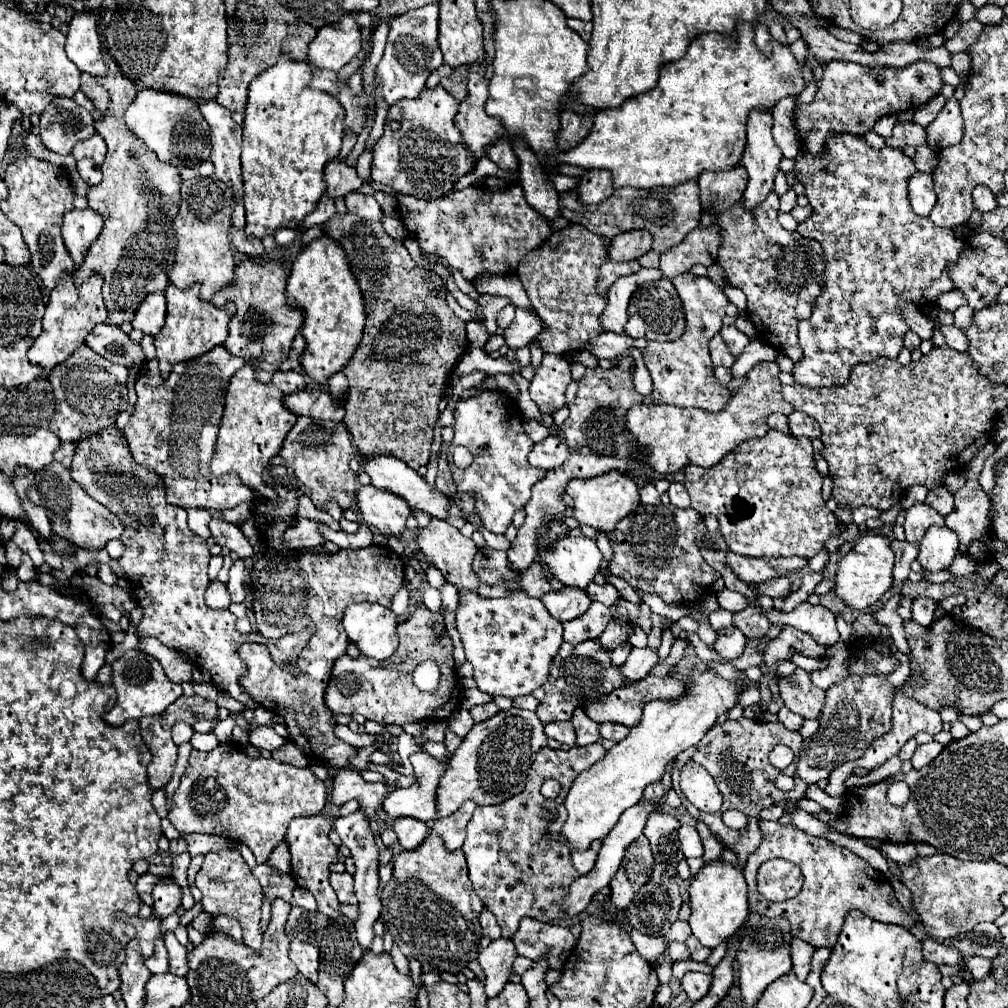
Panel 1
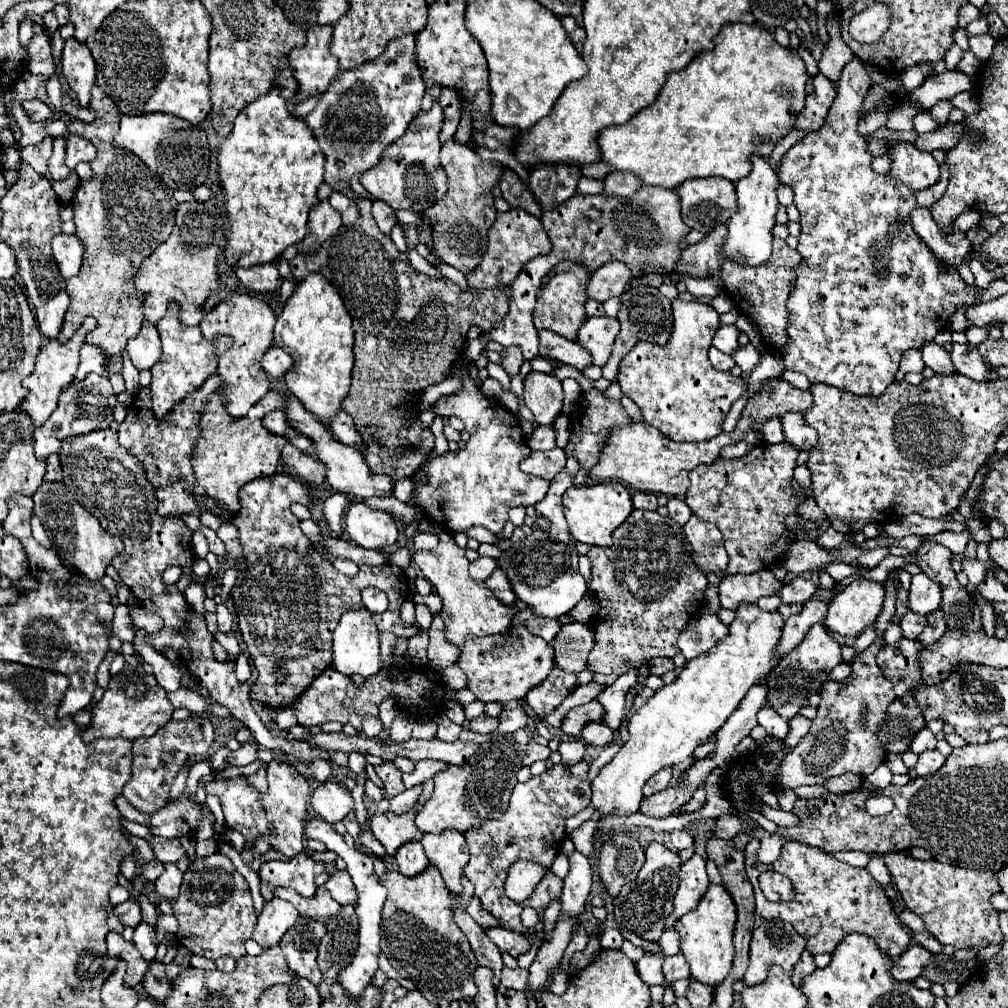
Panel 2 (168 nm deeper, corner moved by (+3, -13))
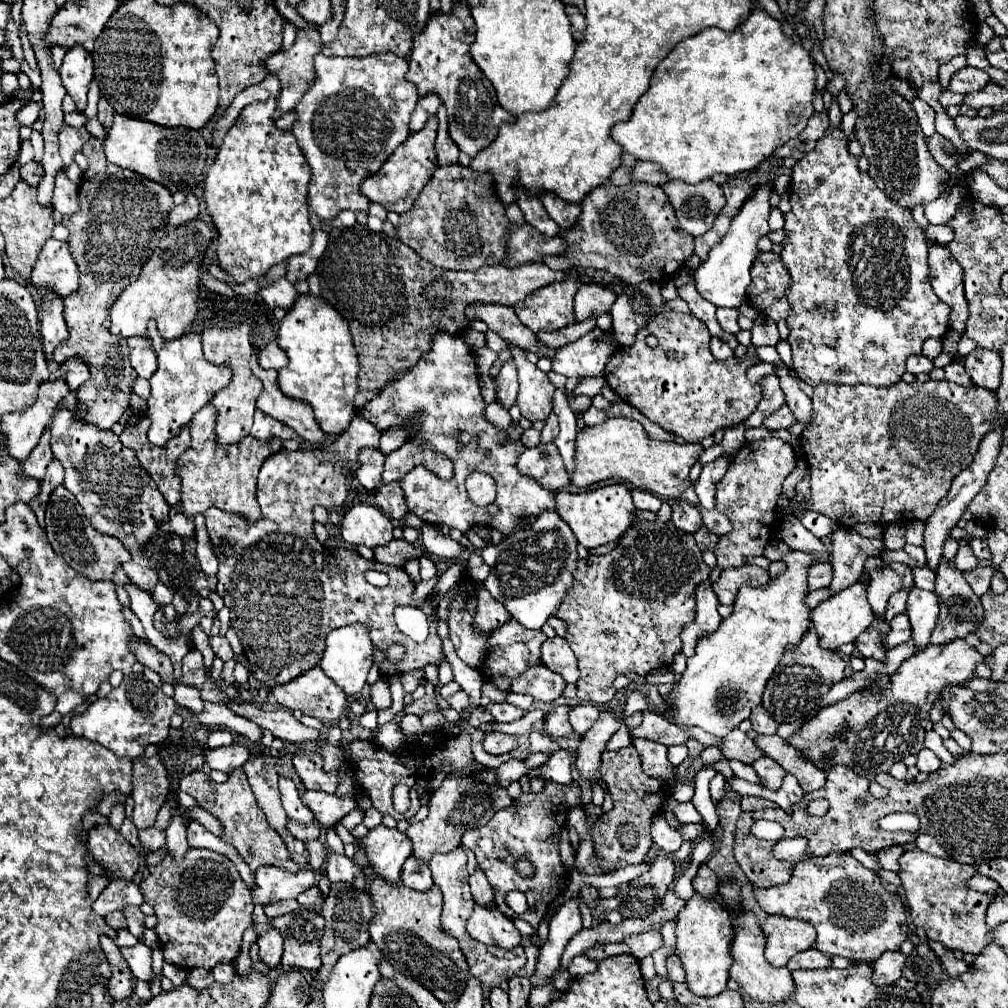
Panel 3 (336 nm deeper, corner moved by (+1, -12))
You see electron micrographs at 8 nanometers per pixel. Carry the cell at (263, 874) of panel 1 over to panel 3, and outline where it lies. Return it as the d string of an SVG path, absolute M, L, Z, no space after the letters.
M267 928L263 930L263 934L257 938L257 946L259 946L259 956L265 964L269 964L271 968L277 966L281 962L281 954L283 954L283 936L277 928Z

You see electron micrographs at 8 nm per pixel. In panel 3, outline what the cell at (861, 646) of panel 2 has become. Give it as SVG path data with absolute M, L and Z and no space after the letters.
M887 564L883 566L883 570L871 572L871 580L869 580L869 588L867 588L867 598L869 598L869 604L871 604L877 620L885 618L887 600L897 590L901 590L901 576L897 576Z

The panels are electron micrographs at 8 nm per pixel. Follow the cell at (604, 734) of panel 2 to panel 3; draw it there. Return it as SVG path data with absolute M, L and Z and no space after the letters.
M581 704L581 706L573 706L569 712L569 720L571 726L577 734L585 736L587 730L591 730L591 726L595 724L595 720L599 718L599 708L593 704Z

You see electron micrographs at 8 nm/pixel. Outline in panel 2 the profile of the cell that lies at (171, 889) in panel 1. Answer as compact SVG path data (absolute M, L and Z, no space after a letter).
M165 863L163 867L165 869L163 869L161 877L155 883L155 891L161 893L161 895L165 895L167 899L175 899L177 893L179 893L179 885L181 885L183 873L179 871L177 863Z

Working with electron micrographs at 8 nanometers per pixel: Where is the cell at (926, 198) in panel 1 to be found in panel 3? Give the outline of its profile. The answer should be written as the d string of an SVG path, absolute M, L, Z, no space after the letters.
M929 242L929 278L935 294L953 308L949 316L951 332L965 330L969 316L965 292L963 292L963 268L955 262L945 244Z

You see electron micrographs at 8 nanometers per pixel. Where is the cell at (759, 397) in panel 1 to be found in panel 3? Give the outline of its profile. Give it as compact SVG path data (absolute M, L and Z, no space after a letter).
M611 418L599 426L589 426L583 432L579 432L575 444L577 470L571 482L577 488L587 488L601 480L619 478L633 484L635 488L653 492L657 496L687 500L693 506L697 504L697 496L689 480L689 470L705 452L705 448L699 442L677 444L653 440L639 422L627 418Z

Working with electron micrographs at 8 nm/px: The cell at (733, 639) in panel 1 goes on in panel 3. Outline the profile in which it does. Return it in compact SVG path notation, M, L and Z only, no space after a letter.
M705 580L697 586L695 592L695 600L697 600L697 614L695 620L691 624L683 626L681 632L681 640L683 640L683 654L685 656L693 656L695 646L699 642L699 638L709 636L711 632L715 632L721 624L721 616L717 612L719 600L711 588L711 580Z

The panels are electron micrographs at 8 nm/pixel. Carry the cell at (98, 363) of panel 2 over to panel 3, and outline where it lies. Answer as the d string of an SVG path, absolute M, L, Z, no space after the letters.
M69 358L55 372L51 372L51 380L57 380L57 378L63 378L69 384L69 388L75 392L83 386L85 380L89 380L89 368L87 364L83 364L83 360Z

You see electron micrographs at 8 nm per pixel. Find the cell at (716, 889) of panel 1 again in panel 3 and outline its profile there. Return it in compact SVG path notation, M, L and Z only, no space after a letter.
M693 894L687 906L677 916L677 956L687 972L687 986L697 996L717 996L727 988L729 968L733 964L733 922L729 910L715 896Z

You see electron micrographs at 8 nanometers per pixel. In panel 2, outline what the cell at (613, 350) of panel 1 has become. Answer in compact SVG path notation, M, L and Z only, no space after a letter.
M549 329L539 331L539 357L551 357L557 359L559 363L577 367L579 371L591 365L589 355L577 345L575 341L569 341Z

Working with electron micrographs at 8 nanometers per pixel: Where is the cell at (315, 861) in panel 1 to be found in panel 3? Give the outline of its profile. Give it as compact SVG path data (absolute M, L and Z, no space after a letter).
M257 868L253 902L269 904L287 898L297 898L301 892L315 886L315 870L299 870L297 874L285 868Z

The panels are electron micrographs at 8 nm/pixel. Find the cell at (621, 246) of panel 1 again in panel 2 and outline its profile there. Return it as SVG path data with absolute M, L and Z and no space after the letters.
M619 261L607 263L591 275L587 283L587 297L605 303L609 297L619 297L627 289L629 279L631 271L625 265Z

